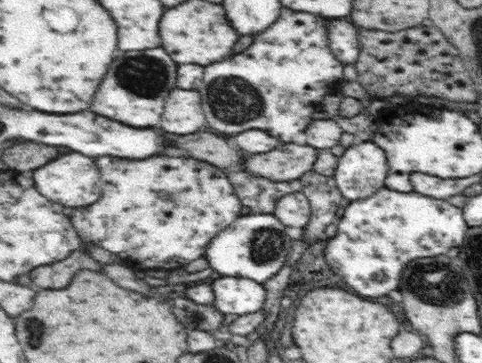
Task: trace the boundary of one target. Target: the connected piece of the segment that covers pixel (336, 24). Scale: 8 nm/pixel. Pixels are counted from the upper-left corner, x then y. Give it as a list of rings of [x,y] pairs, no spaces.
[[[346,18],[327,19],[330,51],[342,64],[354,64],[359,57],[358,26]]]

